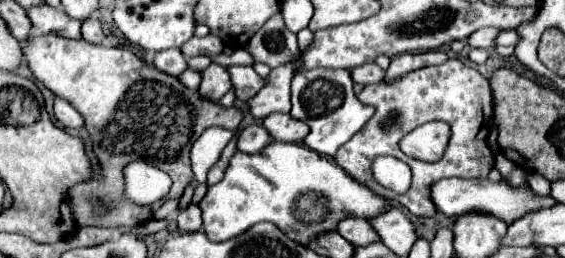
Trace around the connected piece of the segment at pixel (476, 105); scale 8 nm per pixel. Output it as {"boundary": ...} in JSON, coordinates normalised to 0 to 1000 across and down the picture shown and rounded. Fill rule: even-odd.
{"boundary":[[[795,229],[773,260],[738,267],[738,283],[724,283],[724,298],[710,298],[710,314],[699,314],[696,329],[681,329],[678,314],[667,329],[650,329],[635,360],[635,391],[642,407],[657,399],[667,430],[639,508],[632,508],[611,562],[604,562],[593,624],[625,694],[650,717],[660,748],[671,748],[681,771],[710,787],[738,841],[766,841],[773,826],[759,764],[759,725],[766,709],[805,678],[841,678],[841,686],[865,678],[876,632],[873,593],[862,562],[862,523],[873,461],[869,337],[865,314],[848,275],[819,252],[812,229]],[[770,461],[791,469],[798,492],[798,539],[788,601],[773,632],[745,632],[738,616],[724,616],[720,601],[713,601],[703,547],[717,516],[731,508],[735,484],[745,484],[745,469],[770,469]],[[671,601],[696,601],[727,647],[731,709],[717,756],[696,748],[660,694],[657,640]]]}

